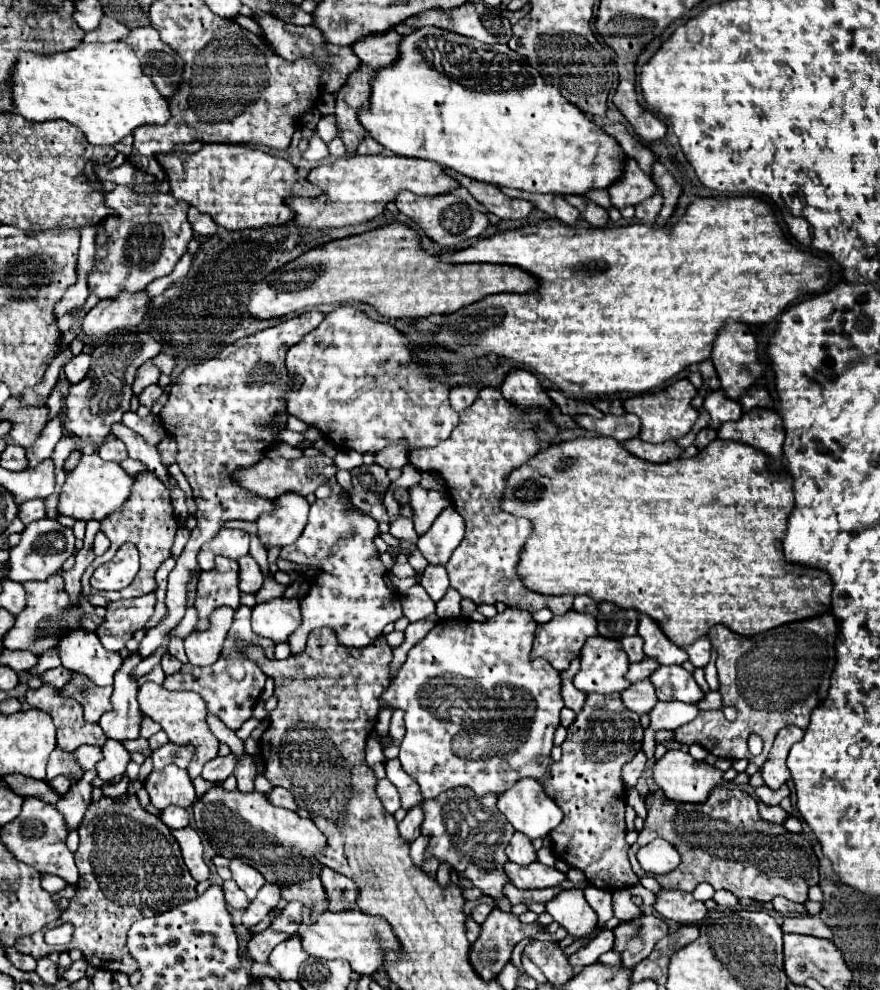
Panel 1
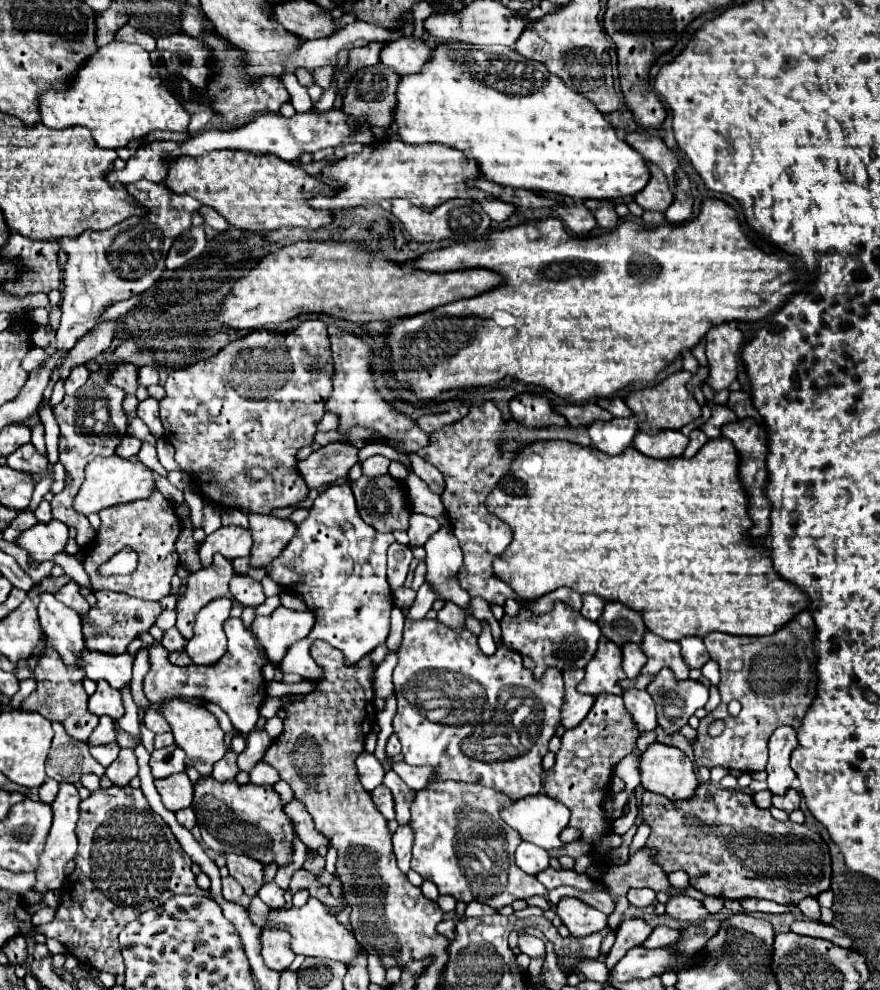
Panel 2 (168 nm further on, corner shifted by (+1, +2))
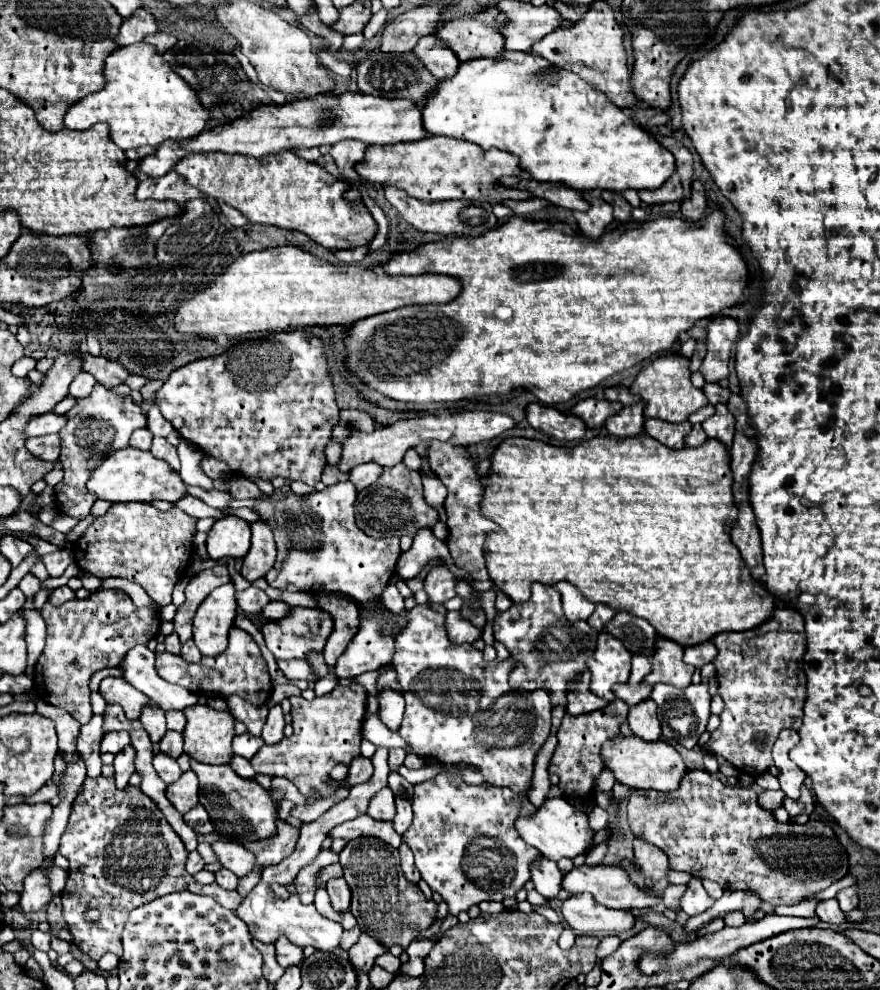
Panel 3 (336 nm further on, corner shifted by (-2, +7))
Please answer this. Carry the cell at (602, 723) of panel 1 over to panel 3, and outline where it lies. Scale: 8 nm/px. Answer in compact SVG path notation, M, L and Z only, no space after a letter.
M613 699L605 709L597 709L585 715L565 715L561 729L557 733L557 749L551 757L549 771L557 773L559 777L559 791L563 795L577 795L583 797L583 791L595 791L595 779L603 769L603 759L601 759L601 747L605 741L613 741L615 737L621 735L621 725L627 721L627 703L621 699Z

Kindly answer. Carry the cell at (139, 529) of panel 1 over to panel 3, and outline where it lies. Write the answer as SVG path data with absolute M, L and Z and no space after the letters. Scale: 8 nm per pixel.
M113 503L109 511L89 525L87 533L75 543L75 553L83 559L83 563L77 565L81 571L99 579L129 579L141 585L161 607L169 605L173 585L183 577L191 559L195 521L197 519L177 507L159 511L151 503Z

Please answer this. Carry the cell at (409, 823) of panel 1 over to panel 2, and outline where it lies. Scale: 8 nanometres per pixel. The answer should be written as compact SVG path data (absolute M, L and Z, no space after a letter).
M400 826L396 834L392 836L394 844L394 854L398 860L398 868L408 874L410 870L410 860L412 860L412 828L410 826Z

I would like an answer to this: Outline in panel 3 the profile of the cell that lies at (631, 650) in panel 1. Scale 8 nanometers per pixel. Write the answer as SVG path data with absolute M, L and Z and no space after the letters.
M637 653L633 655L633 661L631 661L631 677L629 677L629 683L641 683L643 677L651 671L651 661L647 655L643 653Z

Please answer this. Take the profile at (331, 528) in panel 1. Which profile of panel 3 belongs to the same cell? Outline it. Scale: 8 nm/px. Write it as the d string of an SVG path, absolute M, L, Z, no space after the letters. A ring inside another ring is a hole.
M345 481L325 487L323 491L309 493L303 505L295 511L283 509L291 505L285 505L287 501L277 501L277 491L271 495L271 499L259 499L259 505L255 507L261 517L269 517L269 523L275 531L277 561L273 569L265 575L271 587L285 591L343 593L363 607L359 631L333 667L325 663L323 653L313 651L307 655L307 663L311 671L317 675L317 679L323 679L327 673L335 673L339 679L357 677L365 671L373 671L383 667L385 663L391 663L395 655L395 637L383 635L383 627L395 621L395 615L387 607L383 607L383 591L389 585L389 579L395 573L395 563L401 555L399 537L373 539L367 533L363 533L357 527L353 515L355 493L355 485L351 481ZM301 533L309 533L319 541L313 547L307 547L297 537Z

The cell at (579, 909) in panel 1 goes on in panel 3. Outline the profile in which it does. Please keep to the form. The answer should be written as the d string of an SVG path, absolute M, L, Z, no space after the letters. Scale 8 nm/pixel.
M581 893L563 901L561 913L579 935L617 935L633 927L635 919L627 911L607 909L591 895Z

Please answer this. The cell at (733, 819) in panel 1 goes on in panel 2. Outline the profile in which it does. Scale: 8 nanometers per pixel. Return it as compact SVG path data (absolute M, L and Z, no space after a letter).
M700 782L696 786L696 796L692 796L692 800L676 802L660 794L644 792L640 806L642 806L642 820L650 826L650 838L646 846L658 850L656 862L668 874L684 870L690 876L690 884L708 896L732 898L732 900L764 898L778 904L790 904L790 902L800 902L808 896L816 898L820 892L826 892L830 888L832 860L830 860L830 850L822 840L822 836L804 824L794 826L790 822L780 826L780 832L776 832L776 828L774 832L770 828L756 830L748 820L748 816L742 816L742 812L768 812L768 810L756 808L752 794L748 792L724 790L718 788L714 782Z

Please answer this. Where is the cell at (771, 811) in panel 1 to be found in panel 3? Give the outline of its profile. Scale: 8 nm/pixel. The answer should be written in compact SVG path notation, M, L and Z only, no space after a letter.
M777 789L777 791L761 791L759 793L759 803L765 809L773 811L773 809L777 809L783 803L783 791L781 789Z

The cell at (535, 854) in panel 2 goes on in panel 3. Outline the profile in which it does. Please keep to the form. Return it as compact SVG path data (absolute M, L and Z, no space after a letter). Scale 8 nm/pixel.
M539 857L531 863L531 881L537 889L537 893L541 893L547 899L557 897L557 893L561 891L559 883L561 883L563 875L557 869L557 863L547 859L547 857Z

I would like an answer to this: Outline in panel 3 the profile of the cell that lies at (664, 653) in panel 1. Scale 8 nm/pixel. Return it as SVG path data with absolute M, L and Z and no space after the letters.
M657 639L651 665L651 673L645 677L651 685L671 683L675 687L687 687L691 683L693 667L683 663L683 647L671 639Z

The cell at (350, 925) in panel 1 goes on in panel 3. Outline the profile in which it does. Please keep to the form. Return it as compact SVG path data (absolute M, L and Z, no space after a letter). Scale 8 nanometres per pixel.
M261 883L243 899L243 903L237 907L237 917L241 917L249 931L255 933L255 937L263 943L275 943L281 935L285 935L291 943L299 947L315 947L319 951L337 951L339 941L343 935L343 927L337 921L331 921L327 917L321 917L315 909L315 905L303 905L297 895L291 895L289 899L275 899L275 895L269 891L269 885Z

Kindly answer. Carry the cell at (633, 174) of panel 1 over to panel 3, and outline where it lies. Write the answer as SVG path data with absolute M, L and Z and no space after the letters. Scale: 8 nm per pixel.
M673 173L671 179L667 179L667 183L663 183L659 189L655 189L655 191L641 191L639 197L647 205L667 203L667 201L681 201L683 199L683 189L681 189L681 183L679 183L679 175Z

